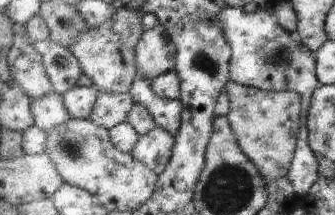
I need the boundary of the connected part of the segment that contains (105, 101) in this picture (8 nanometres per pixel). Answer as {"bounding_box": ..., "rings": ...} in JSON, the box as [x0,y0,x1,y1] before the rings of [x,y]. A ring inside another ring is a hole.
{"bounding_box":[92,92,137,130],"rings":[[[101,92],[92,121],[111,130],[127,122],[137,105],[132,94]]]}

